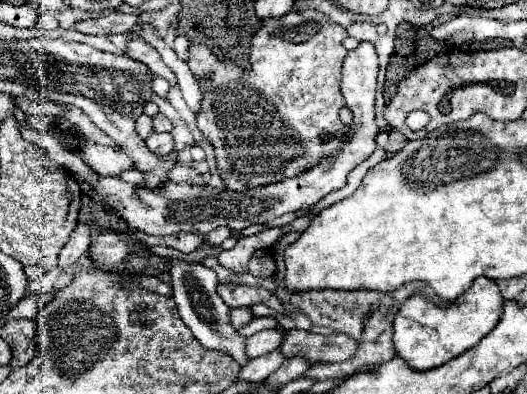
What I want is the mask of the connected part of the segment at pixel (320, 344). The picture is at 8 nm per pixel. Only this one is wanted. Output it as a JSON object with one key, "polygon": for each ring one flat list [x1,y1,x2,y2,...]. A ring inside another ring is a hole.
{"polygon":[[287,330,281,342,283,356,305,354,309,362,345,362,357,352,357,342,345,334,313,334,305,330]]}

